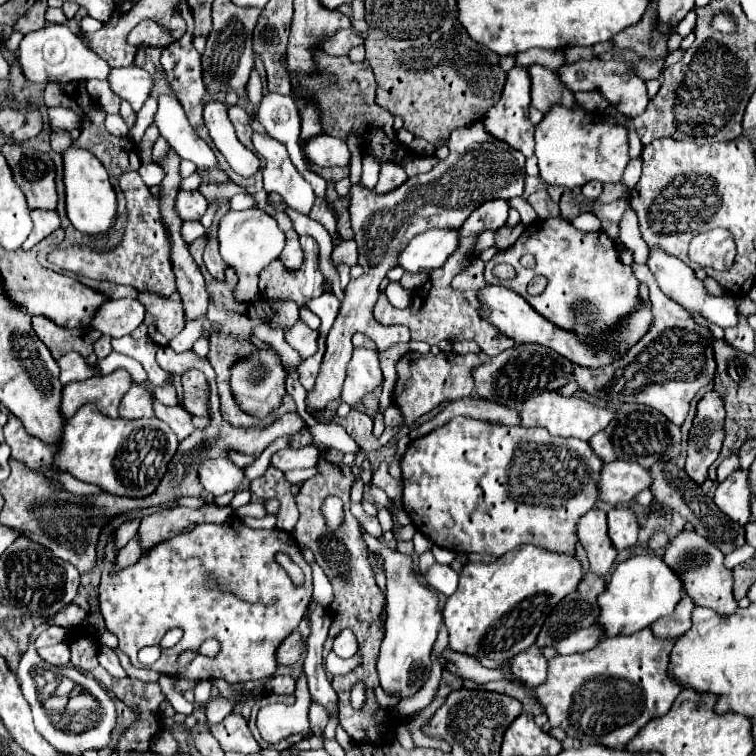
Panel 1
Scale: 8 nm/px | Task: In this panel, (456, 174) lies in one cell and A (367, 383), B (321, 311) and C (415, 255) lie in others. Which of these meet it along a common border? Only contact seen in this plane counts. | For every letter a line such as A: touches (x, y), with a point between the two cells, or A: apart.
A: touches (345, 372)
B: touches (334, 319)
C: touches (422, 232)

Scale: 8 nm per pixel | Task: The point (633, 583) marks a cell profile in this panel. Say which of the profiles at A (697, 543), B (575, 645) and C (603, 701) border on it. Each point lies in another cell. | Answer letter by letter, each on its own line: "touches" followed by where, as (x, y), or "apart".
A: touches (673, 572)
B: touches (599, 629)
C: touches (625, 635)

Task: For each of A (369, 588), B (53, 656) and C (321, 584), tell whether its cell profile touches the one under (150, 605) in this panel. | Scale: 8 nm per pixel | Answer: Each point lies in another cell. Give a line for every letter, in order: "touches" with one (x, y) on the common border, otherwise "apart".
A: touches (296, 540)
B: apart
C: touches (312, 582)

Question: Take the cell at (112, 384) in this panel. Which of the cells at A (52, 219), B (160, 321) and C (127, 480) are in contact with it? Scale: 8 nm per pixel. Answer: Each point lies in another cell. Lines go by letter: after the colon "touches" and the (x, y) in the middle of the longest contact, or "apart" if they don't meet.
A: apart
B: apart
C: touches (96, 408)

